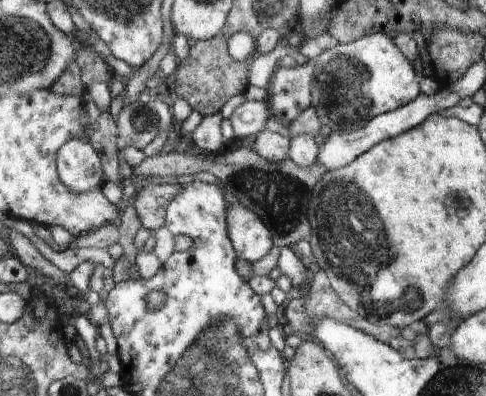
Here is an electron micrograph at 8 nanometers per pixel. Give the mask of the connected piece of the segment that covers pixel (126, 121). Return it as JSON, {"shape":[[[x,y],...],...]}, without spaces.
{"shape":[[[147,103],[125,104],[117,116],[118,136],[127,146],[143,150],[159,134],[158,122],[157,113]]]}

